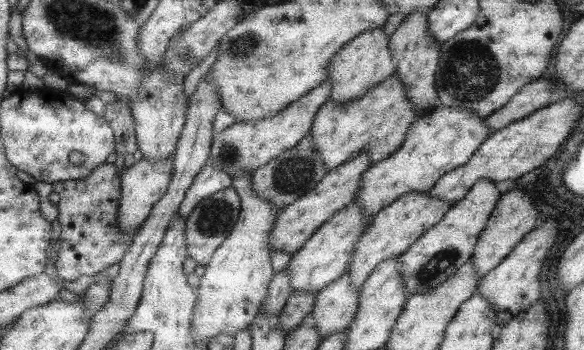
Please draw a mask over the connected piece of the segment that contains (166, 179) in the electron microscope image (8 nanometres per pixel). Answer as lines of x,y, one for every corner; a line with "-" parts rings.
174,156
169,160
144,160
142,158
130,168
125,168
121,176
121,201
117,212
122,233
136,233
148,219
153,207
166,195
170,180
173,179

